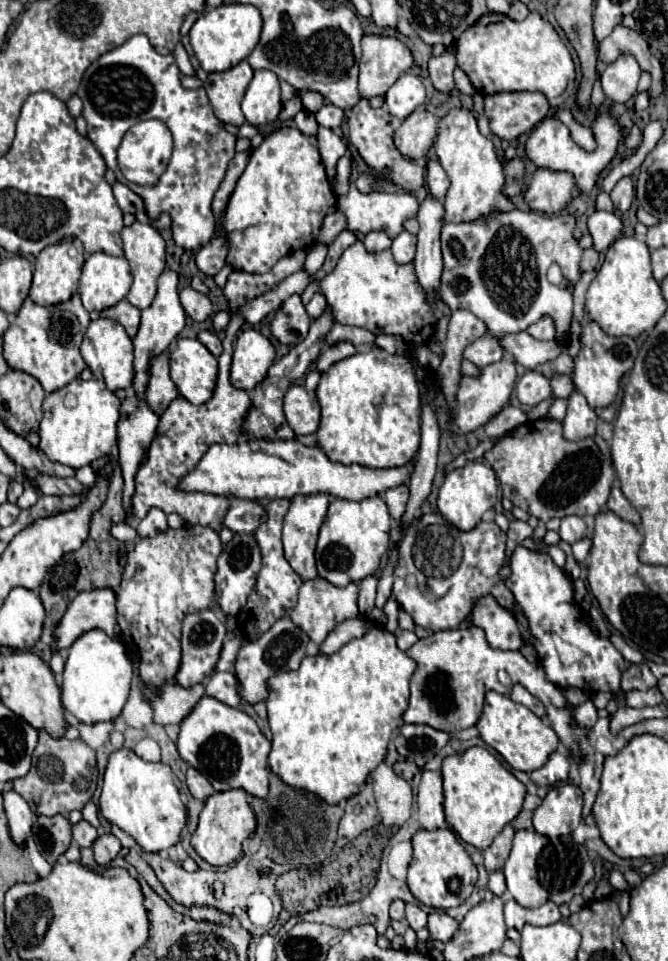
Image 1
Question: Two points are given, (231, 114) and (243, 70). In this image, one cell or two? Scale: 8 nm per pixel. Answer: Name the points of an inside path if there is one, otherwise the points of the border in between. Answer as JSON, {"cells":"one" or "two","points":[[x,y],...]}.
{"cells":"one","points":[[230,89]]}

